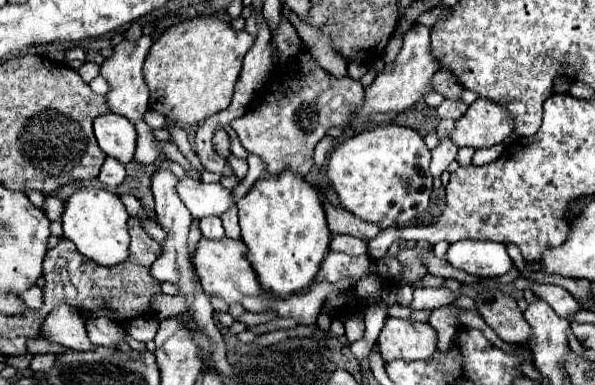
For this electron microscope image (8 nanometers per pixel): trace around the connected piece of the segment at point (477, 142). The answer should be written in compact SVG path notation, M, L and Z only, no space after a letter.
M477 98L447 134L447 138L459 148L471 146L475 150L491 148L505 142L509 136L511 120L507 118L507 110L495 106L495 102L487 102L487 98Z

